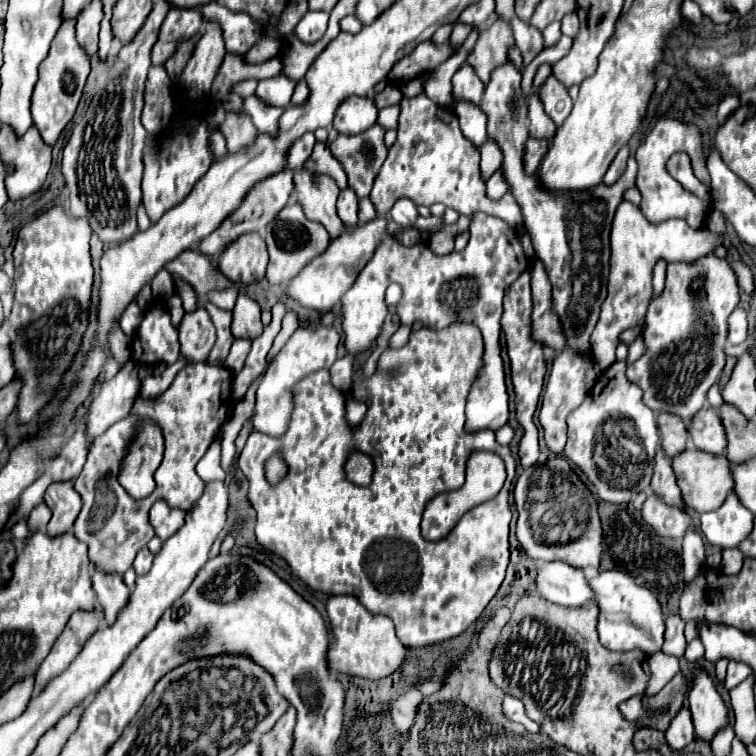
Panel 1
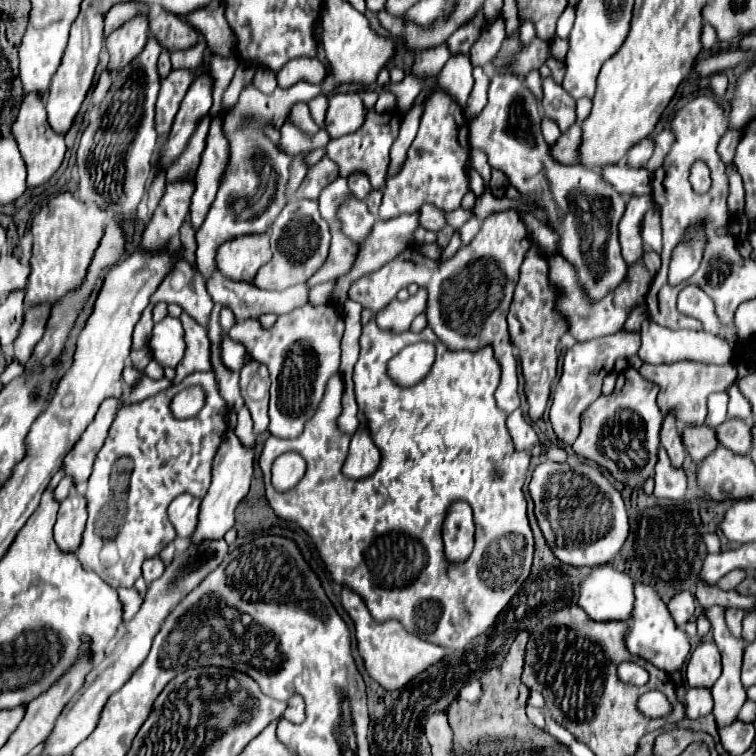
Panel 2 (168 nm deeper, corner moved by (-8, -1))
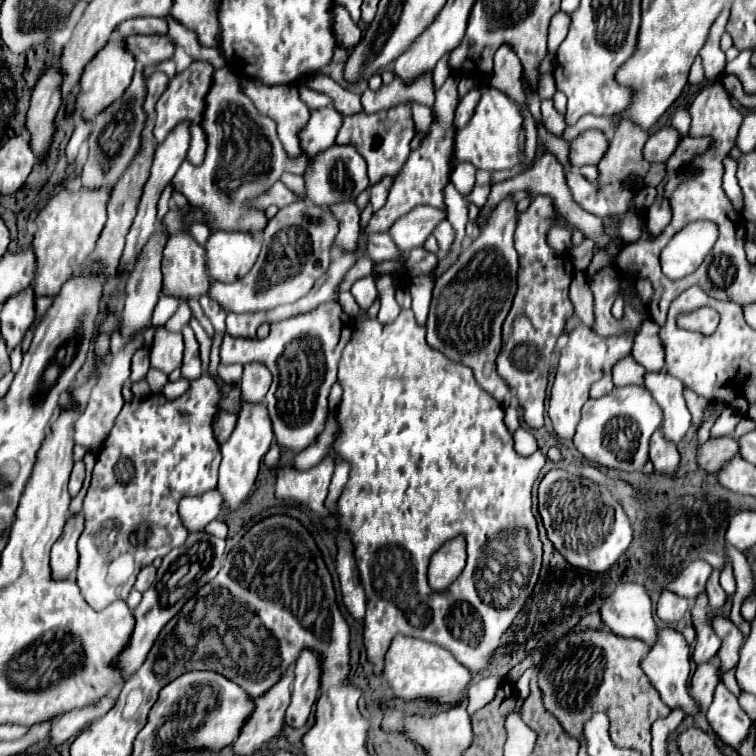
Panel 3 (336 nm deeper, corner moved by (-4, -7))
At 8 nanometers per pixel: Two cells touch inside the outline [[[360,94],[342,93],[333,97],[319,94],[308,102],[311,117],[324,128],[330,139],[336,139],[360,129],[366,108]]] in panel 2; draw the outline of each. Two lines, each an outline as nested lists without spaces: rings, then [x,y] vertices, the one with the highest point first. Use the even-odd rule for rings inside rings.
[[[321,93],[307,103],[311,112],[311,117],[314,119],[313,121],[320,128],[325,127],[325,114],[327,114],[326,111],[327,108],[329,108],[328,100],[329,98]]]
[[[342,93],[328,97],[324,130],[330,139],[336,139],[360,129],[365,121],[366,108],[360,94]]]

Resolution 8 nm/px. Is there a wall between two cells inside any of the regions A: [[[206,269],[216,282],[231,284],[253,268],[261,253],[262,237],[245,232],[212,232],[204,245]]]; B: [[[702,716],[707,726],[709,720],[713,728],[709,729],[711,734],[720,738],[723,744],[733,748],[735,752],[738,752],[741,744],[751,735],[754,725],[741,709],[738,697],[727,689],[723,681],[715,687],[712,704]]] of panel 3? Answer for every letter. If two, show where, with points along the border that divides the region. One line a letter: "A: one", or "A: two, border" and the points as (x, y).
A: one
B: one

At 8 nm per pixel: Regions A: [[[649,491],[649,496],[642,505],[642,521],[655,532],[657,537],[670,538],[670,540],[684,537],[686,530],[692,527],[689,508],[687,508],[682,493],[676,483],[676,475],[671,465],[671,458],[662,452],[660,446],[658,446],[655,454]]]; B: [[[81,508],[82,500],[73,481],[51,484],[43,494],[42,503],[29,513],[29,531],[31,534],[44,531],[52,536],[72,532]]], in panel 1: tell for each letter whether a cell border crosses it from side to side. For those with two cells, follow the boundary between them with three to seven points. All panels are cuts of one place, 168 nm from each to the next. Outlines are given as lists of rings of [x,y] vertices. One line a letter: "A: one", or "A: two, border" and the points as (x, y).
A: two, border (649, 492), (658, 496), (671, 507), (688, 511)
B: two, border (42, 502), (51, 512), (45, 527), (46, 531)

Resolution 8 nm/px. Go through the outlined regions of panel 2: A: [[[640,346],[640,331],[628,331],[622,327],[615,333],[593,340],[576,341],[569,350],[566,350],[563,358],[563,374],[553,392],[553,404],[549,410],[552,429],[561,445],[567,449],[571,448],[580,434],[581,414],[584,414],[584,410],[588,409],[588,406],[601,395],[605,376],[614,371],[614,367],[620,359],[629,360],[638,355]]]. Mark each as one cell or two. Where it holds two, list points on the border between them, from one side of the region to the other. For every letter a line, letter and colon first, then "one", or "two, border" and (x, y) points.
A: one

